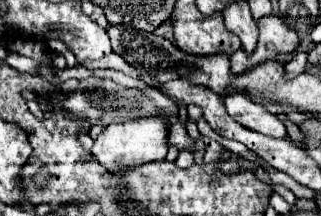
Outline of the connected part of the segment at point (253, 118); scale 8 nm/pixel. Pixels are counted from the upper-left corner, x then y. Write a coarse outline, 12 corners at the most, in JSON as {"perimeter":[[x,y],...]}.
{"perimeter":[[244,94],[224,98],[226,112],[244,128],[286,138],[278,116]]}

